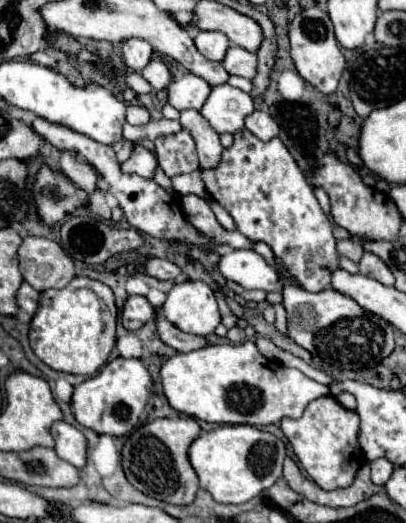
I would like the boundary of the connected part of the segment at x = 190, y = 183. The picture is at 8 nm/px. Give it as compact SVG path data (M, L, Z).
M193 171L193 173L181 173L175 177L175 193L177 195L189 195L189 193L195 193L199 197L209 197L207 193L207 187L201 179L201 171Z

